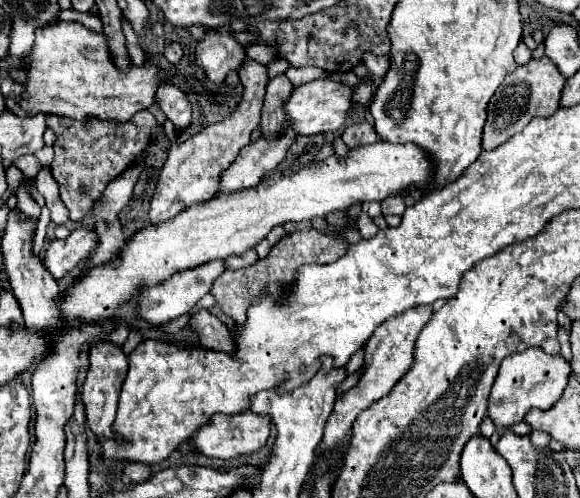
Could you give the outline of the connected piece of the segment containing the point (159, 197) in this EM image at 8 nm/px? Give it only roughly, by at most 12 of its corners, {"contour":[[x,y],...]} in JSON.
{"contour":[[246,58],[240,108],[160,170],[152,224],[214,196],[260,124],[268,68]]}

